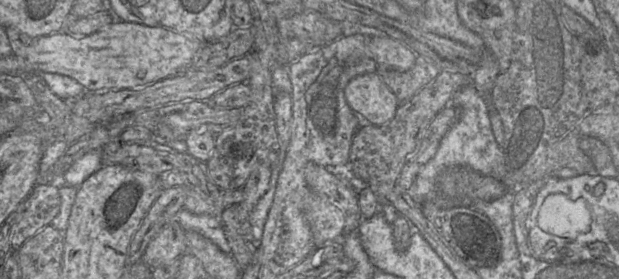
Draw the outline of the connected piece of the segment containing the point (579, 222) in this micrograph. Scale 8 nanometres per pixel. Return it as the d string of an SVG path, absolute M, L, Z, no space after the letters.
M553 193L543 201L537 223L549 234L576 238L589 230L591 217L584 199L573 200L566 194Z

